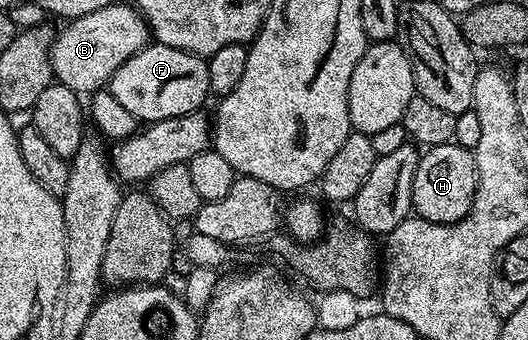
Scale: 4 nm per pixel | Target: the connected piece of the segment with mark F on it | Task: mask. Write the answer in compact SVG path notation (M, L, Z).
M149 44L143 50L139 50L118 72L114 72L110 83L112 95L127 108L141 123L158 122L168 117L186 116L187 113L199 111L204 105L203 102L210 98L208 88L208 63L205 59L199 58L197 54L187 54L185 50Z

